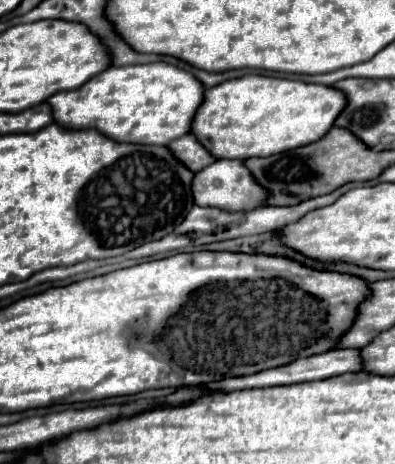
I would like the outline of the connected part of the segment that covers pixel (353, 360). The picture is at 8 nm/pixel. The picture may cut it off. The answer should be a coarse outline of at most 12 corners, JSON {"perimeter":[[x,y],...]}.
{"perimeter":[[358,349],[294,359],[262,373],[202,385],[208,391],[294,385],[360,371]]}

